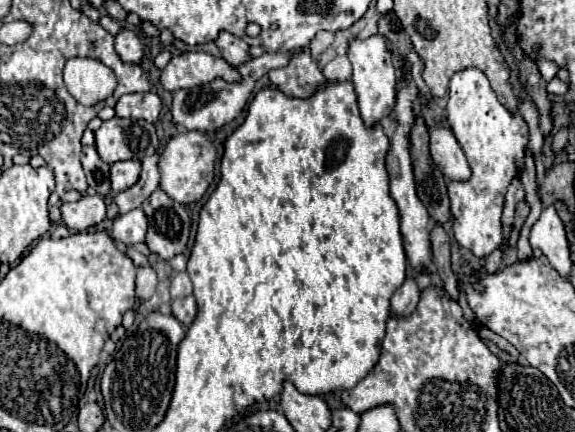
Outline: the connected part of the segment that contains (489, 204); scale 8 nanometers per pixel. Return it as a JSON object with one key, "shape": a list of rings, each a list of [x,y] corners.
{"shape":[[[467,68],[451,78],[447,122],[459,140],[471,168],[471,178],[465,182],[449,182],[451,214],[455,240],[481,258],[489,256],[503,242],[501,214],[505,208],[505,192],[513,178],[523,170],[527,124],[521,116],[511,116],[493,94],[487,76],[477,68]]]}

